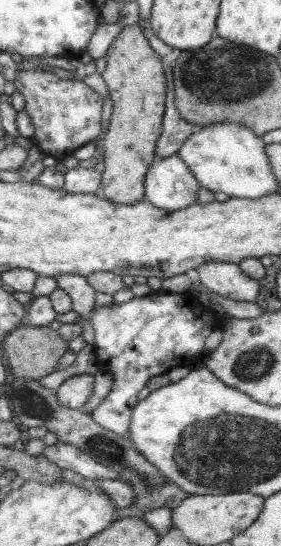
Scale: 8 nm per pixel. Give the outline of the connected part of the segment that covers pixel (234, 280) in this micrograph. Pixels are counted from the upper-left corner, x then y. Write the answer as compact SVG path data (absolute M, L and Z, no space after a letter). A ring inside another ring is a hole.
M226 262L203 263L196 268L199 282L213 293L236 301L255 302L259 285L246 275L238 264Z

